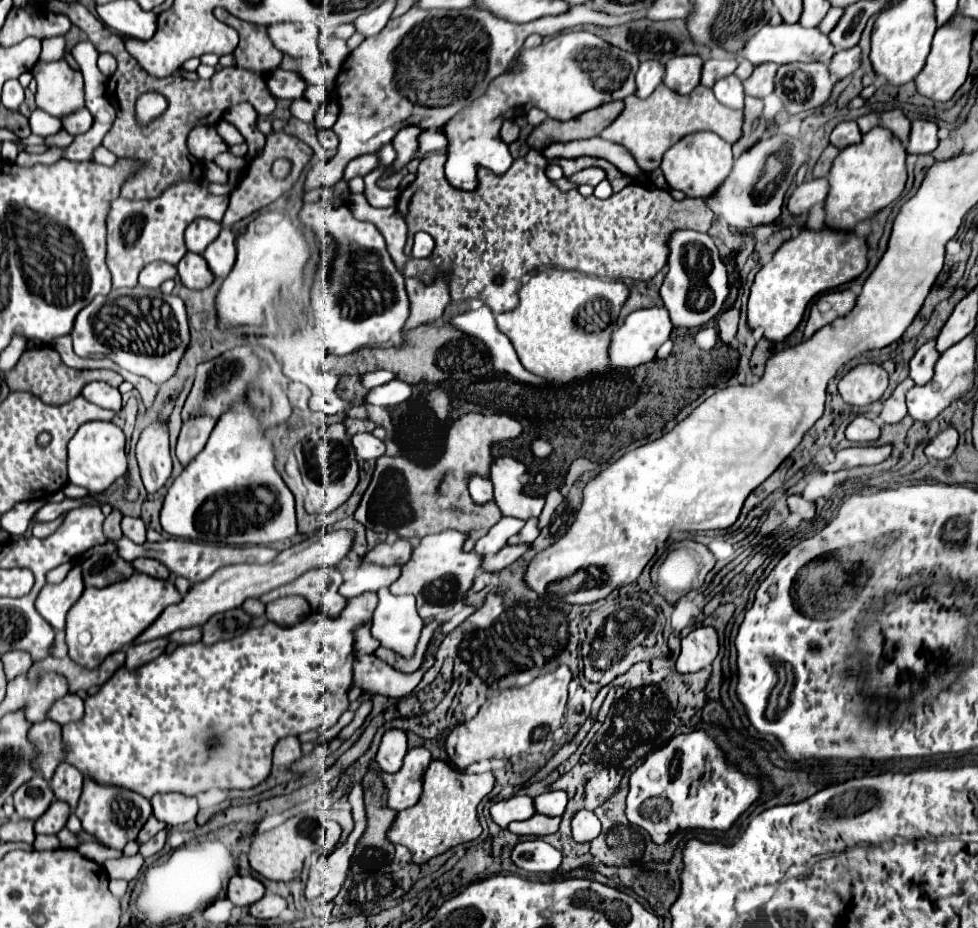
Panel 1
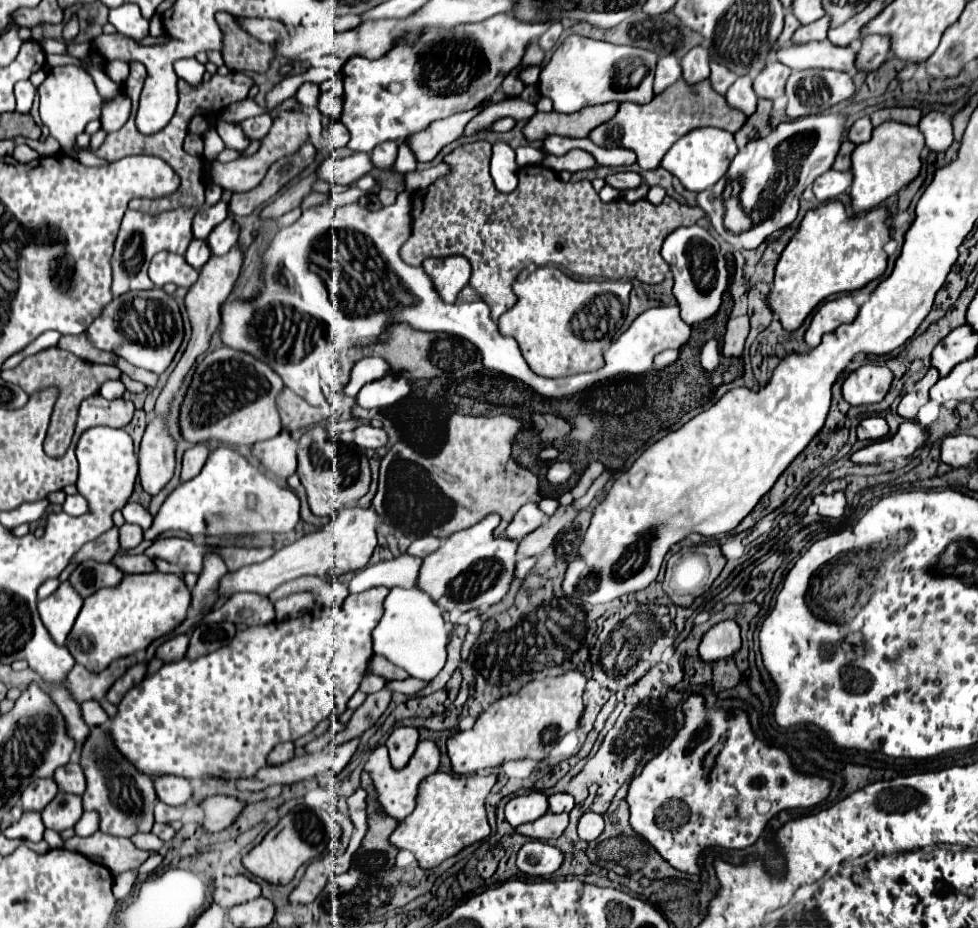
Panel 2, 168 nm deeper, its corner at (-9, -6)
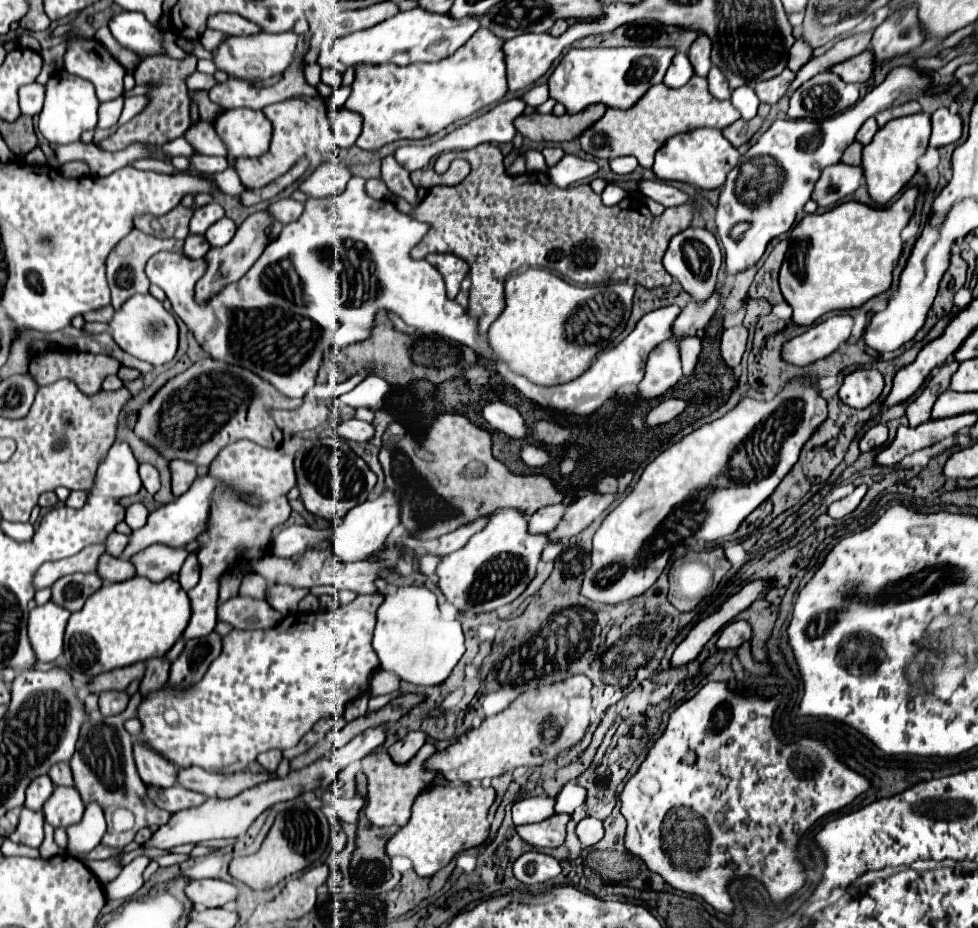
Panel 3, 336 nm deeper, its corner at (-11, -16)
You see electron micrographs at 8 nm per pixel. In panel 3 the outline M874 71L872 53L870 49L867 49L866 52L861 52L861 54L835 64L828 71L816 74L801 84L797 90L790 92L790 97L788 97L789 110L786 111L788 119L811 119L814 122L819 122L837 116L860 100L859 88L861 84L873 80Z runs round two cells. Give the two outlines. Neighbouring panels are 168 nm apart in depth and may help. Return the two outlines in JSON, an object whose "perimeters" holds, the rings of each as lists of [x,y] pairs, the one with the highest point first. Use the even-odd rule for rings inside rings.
{"perimeters":[[[[867,49],[866,52],[861,52],[861,54],[852,56],[848,60],[835,64],[829,71],[839,76],[840,80],[843,80],[843,83],[846,84],[863,84],[871,81],[875,71],[874,63],[872,63],[872,53],[870,49]]],[[[825,71],[813,76],[788,97],[788,119],[824,121],[851,108],[860,100],[858,83],[843,83],[839,76]]]]}

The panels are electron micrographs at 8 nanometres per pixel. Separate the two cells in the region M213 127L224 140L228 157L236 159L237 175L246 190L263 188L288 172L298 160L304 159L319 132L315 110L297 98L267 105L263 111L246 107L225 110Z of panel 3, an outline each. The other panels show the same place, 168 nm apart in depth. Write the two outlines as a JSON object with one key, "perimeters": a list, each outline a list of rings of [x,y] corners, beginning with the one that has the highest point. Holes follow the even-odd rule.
{"perimeters":[[[[297,98],[283,100],[265,106],[262,112],[272,124],[270,148],[267,153],[260,157],[236,159],[237,175],[239,175],[240,183],[246,190],[263,188],[266,184],[270,184],[273,180],[288,172],[298,160],[304,159],[303,156],[315,144],[315,136],[319,132],[317,122],[315,122],[315,110],[309,106],[308,102],[303,102],[303,100],[297,100]]],[[[246,107],[225,110],[214,121],[213,127],[224,140],[228,157],[260,157],[270,148],[272,124],[262,110]]]]}

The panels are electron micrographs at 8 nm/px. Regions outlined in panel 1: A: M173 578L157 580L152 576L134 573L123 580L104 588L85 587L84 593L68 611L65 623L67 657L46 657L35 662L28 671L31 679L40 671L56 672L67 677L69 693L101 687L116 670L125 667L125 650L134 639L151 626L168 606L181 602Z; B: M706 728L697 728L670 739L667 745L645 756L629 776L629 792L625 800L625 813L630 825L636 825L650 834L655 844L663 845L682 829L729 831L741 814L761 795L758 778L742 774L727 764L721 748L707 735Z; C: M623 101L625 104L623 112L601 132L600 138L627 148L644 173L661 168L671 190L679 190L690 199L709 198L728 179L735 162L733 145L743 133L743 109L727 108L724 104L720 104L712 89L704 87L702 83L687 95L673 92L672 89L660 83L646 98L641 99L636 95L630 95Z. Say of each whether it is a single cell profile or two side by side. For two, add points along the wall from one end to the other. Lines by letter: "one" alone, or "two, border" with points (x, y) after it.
A: two, border (124, 650), (113, 651), (96, 667), (91, 668), (81, 666), (67, 657)
B: one
C: two, border (732, 145), (713, 131), (695, 131), (684, 135), (674, 143), (663, 154), (659, 167)

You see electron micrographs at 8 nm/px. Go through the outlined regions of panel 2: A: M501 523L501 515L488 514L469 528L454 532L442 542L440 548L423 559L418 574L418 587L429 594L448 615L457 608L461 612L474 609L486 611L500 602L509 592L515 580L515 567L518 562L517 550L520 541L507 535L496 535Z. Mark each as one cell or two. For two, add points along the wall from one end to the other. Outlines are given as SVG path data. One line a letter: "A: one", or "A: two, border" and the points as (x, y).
A: one

